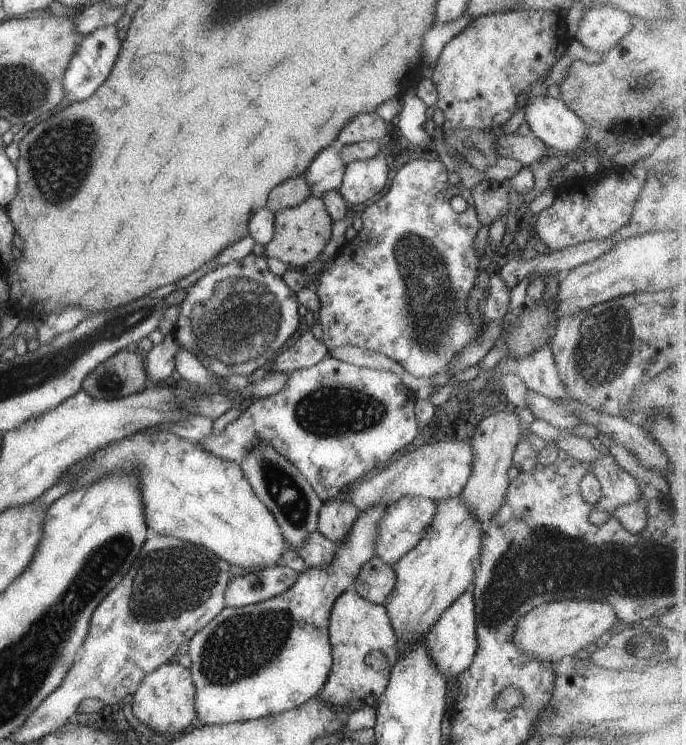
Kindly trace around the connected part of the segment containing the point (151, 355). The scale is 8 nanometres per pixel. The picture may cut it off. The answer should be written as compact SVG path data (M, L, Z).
M168 333L163 342L154 345L147 354L148 365L145 368L149 384L166 380L174 372L174 356L181 346L175 339L174 333Z

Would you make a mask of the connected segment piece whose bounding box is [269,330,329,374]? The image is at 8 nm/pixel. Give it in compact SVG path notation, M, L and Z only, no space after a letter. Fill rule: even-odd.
M311 331L302 334L293 346L276 355L272 361L271 373L292 374L302 368L310 368L318 364L329 354L327 346L320 340L316 340Z

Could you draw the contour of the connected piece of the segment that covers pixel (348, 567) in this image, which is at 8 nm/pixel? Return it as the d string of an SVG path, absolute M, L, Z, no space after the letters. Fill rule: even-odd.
M378 504L378 506L374 506L374 508L366 508L366 510L360 511L358 518L354 520L354 526L350 528L350 534L346 536L346 540L342 540L342 542L338 543L338 550L334 552L334 560L330 560L330 564L328 564L326 568L312 568L307 566L304 572L298 573L298 578L295 580L294 584L286 590L286 592L262 601L261 603L246 605L244 608L224 608L224 610L222 610L222 612L210 622L210 624L206 624L202 630L199 630L194 636L192 636L190 642L186 644L186 648L188 648L190 660L192 660L190 670L194 686L196 687L194 704L196 709L196 726L202 726L202 724L203 726L212 726L258 720L272 714L286 712L292 708L298 708L298 706L304 704L306 700L318 696L318 693L322 690L324 684L326 684L326 680L328 680L333 664L332 647L328 634L332 606L334 606L334 602L338 596L344 591L352 588L353 582L356 580L360 570L362 570L362 566L375 556L378 524L380 524L384 512L386 512L386 506L384 506L384 504Z

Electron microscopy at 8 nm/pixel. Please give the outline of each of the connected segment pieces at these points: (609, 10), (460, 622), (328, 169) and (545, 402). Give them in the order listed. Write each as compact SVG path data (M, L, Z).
M598 5L587 9L578 32L572 39L578 40L585 48L594 52L605 53L632 30L635 16L613 5Z
M469 589L442 613L440 620L432 626L430 632L426 633L424 644L430 660L436 664L438 672L442 672L446 680L457 677L472 664L478 640L476 640L474 595Z
M337 145L326 147L319 152L304 172L304 180L308 182L312 195L321 198L324 192L337 190L342 184L346 166Z
M528 390L528 396L524 396L524 400L528 402L528 409L536 419L548 422L554 428L571 430L582 423L580 416L576 416L574 412L566 412L562 404L532 390Z

